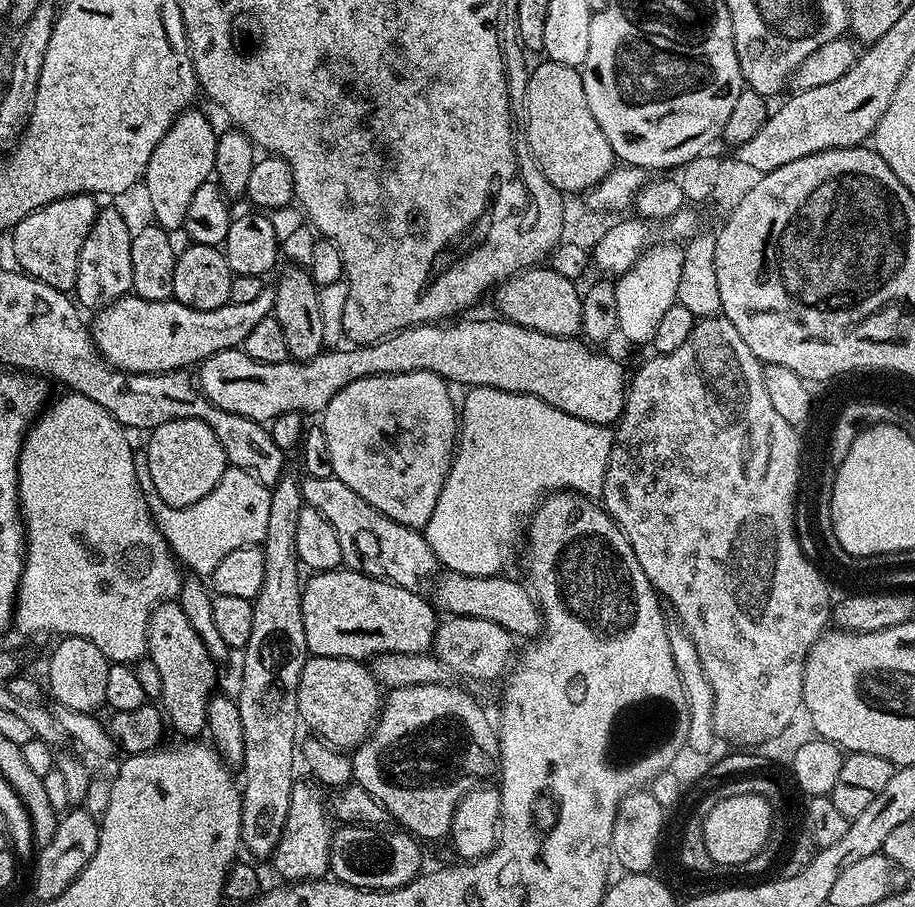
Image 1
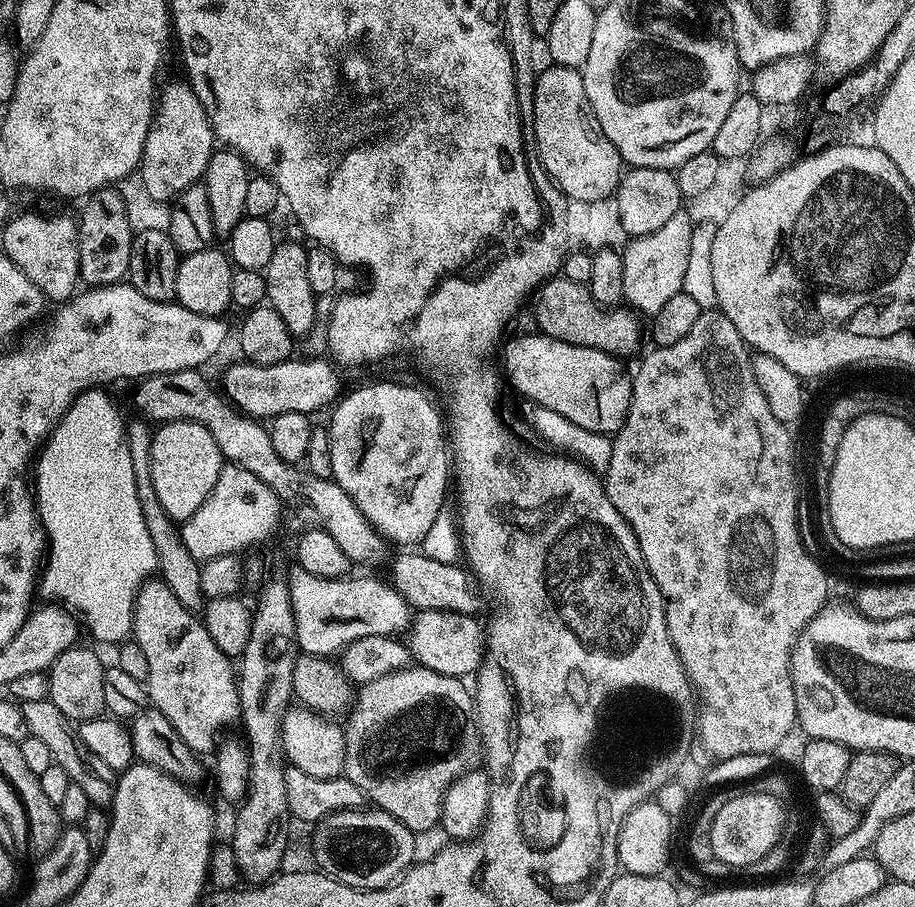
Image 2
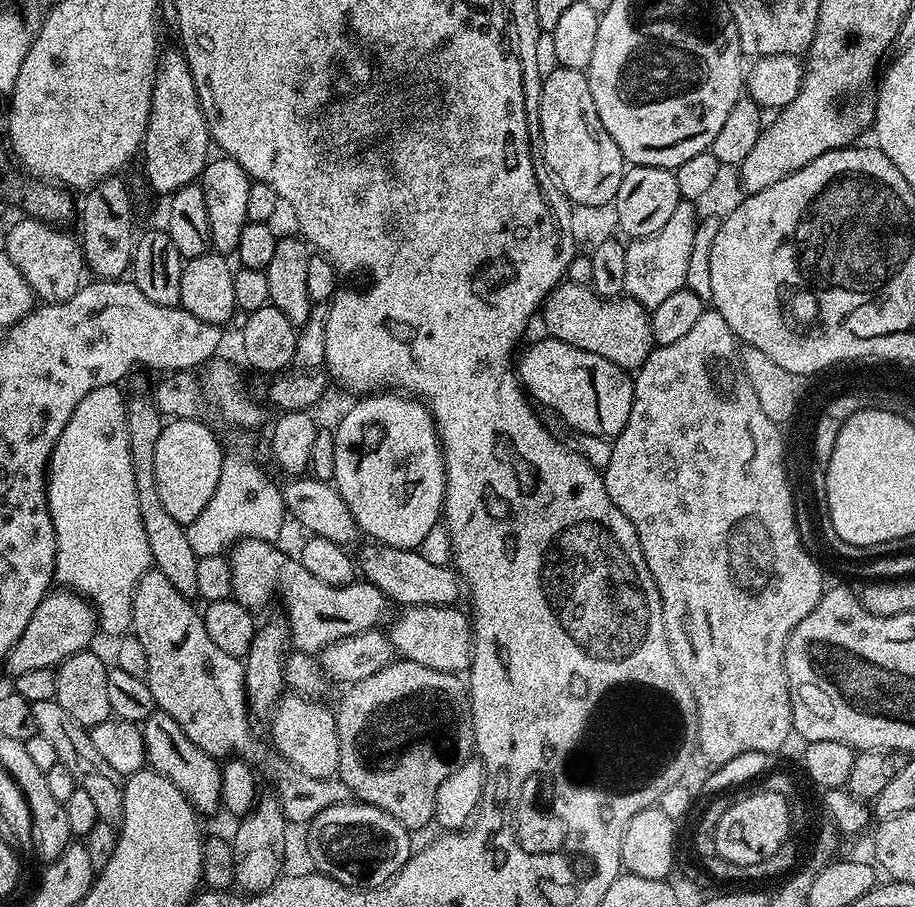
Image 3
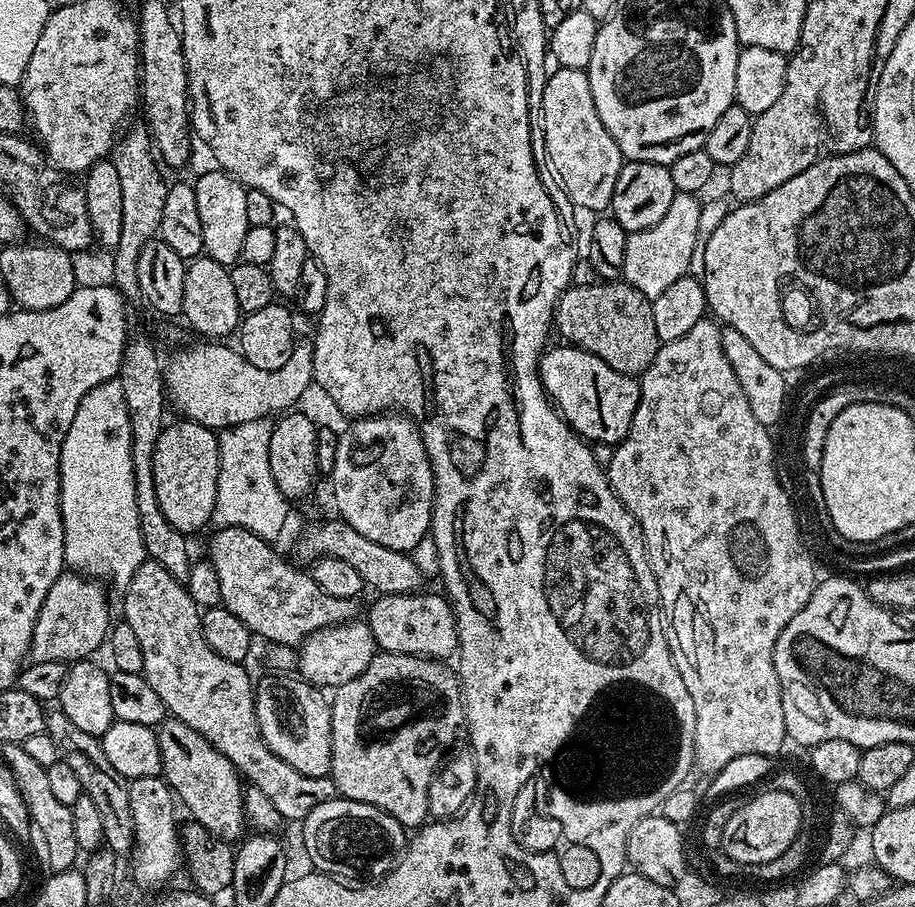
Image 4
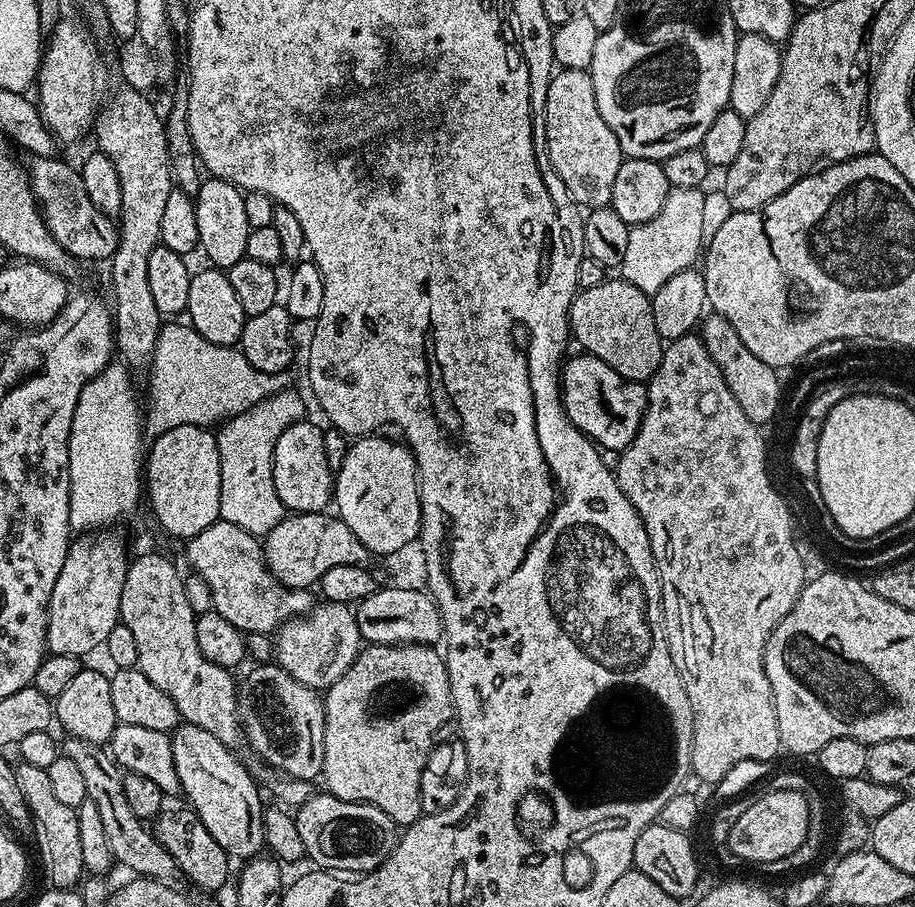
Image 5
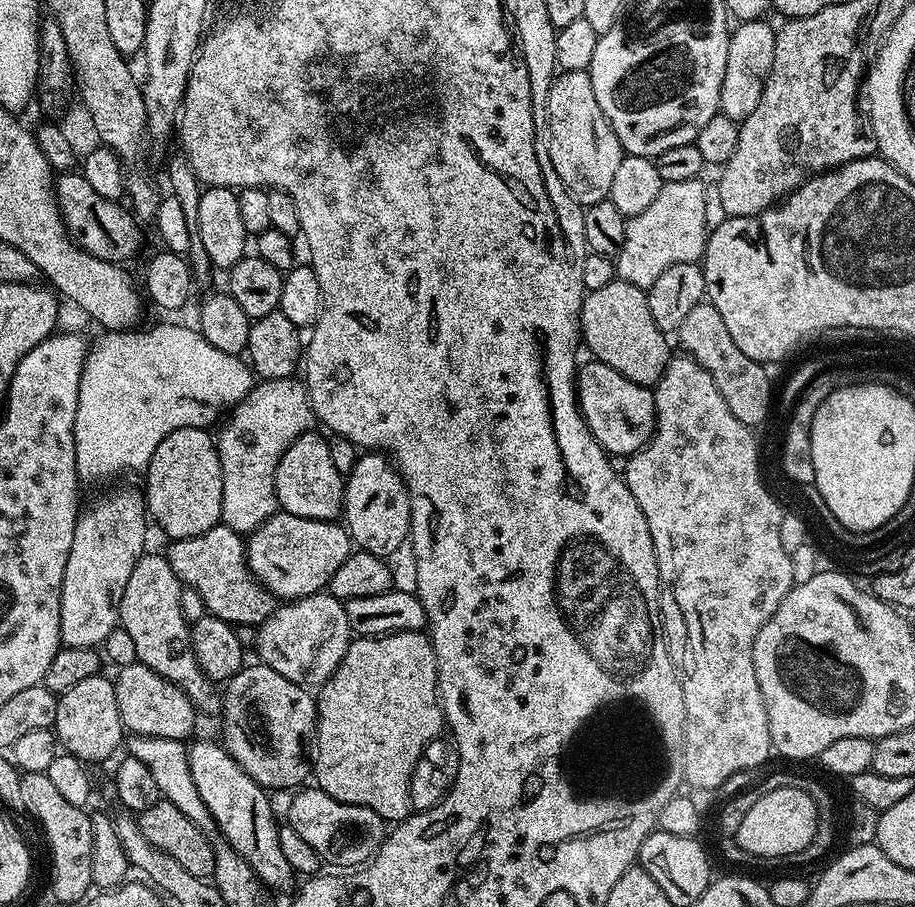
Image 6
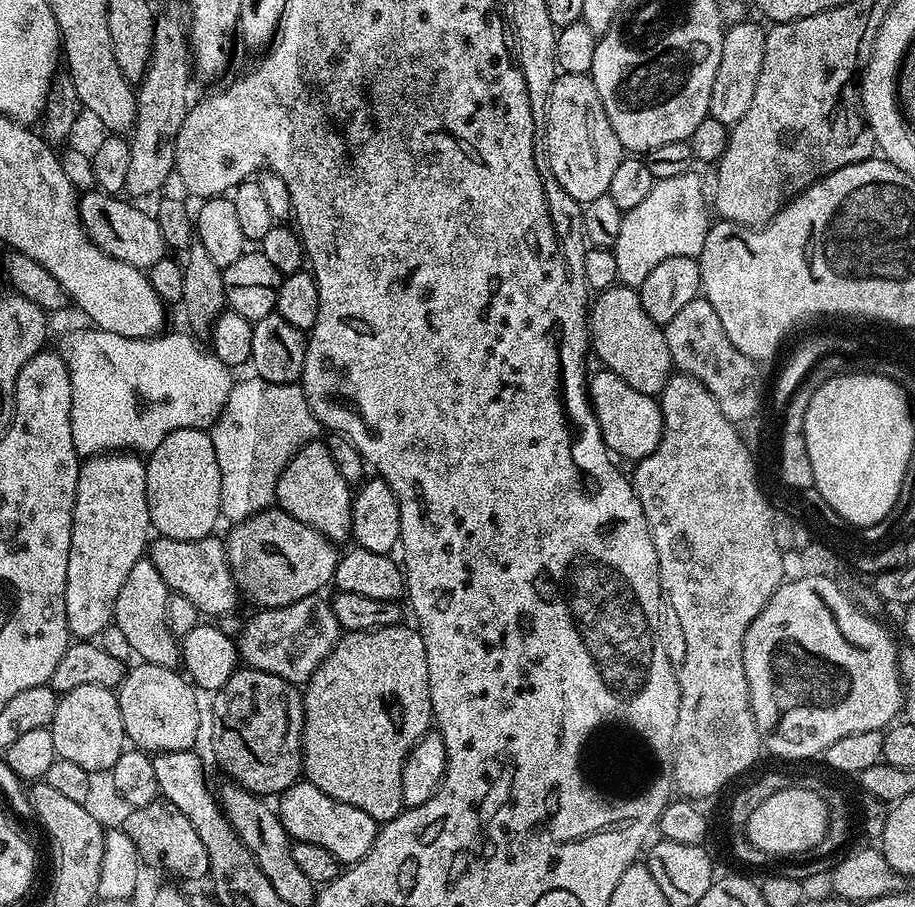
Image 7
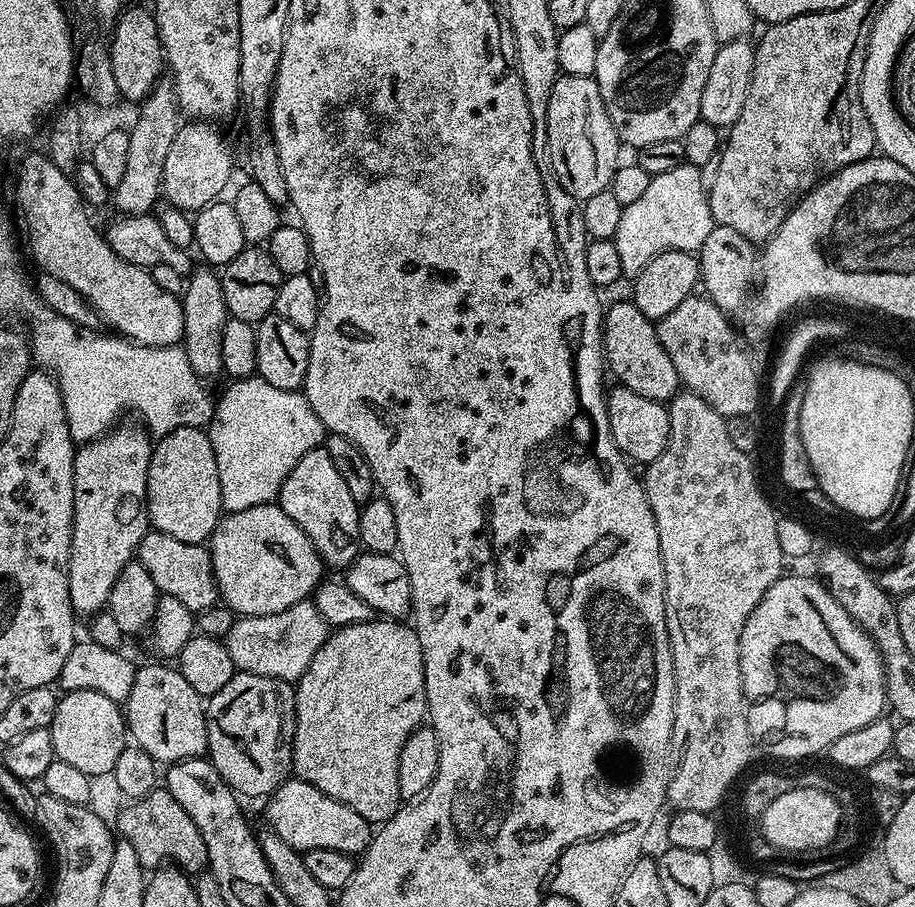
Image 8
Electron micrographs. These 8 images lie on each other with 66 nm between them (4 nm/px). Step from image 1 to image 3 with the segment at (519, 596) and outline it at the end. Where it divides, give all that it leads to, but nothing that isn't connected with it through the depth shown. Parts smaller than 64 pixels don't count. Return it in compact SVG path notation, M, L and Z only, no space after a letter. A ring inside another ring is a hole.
M375 542L369 543L369 548L364 548L358 555L358 568L363 579L367 583L373 584L375 588L383 592L391 601L400 606L411 606L413 604L442 604L445 606L459 605L462 600L462 581L455 567L448 564L435 564L426 562L418 550L410 548L391 548L385 544L379 545Z

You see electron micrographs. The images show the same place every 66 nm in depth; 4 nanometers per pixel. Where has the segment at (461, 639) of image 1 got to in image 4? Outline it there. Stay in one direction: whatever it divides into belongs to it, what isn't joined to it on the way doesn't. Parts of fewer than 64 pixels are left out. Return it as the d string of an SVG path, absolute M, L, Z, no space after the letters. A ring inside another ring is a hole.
M417 590L406 594L380 594L368 608L366 623L374 634L380 652L397 652L407 656L426 656L429 660L443 661L457 651L456 615L443 595Z

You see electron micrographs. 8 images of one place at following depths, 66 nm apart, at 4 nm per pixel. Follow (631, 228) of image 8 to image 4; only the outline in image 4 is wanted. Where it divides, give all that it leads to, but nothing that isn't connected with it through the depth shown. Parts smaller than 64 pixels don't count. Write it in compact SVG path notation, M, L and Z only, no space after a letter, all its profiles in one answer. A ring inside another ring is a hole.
M677 192L670 210L650 230L628 233L623 279L634 286L649 300L658 298L666 286L678 282L678 278L689 275L690 260L693 257L694 242L697 241L698 218L702 215L702 200L690 192Z

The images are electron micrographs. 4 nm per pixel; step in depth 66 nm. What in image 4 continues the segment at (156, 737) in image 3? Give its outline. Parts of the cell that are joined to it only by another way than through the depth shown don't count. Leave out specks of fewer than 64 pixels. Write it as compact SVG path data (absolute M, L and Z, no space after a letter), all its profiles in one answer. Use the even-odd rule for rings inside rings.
M175 718L161 720L156 728L156 737L160 747L162 779L174 793L175 799L184 803L185 810L189 812L187 815L206 826L206 830L218 838L229 842L239 841L246 829L245 785L230 758L218 754L218 750L214 750L214 746L210 746L210 742L206 742L198 730L190 730L190 726Z

